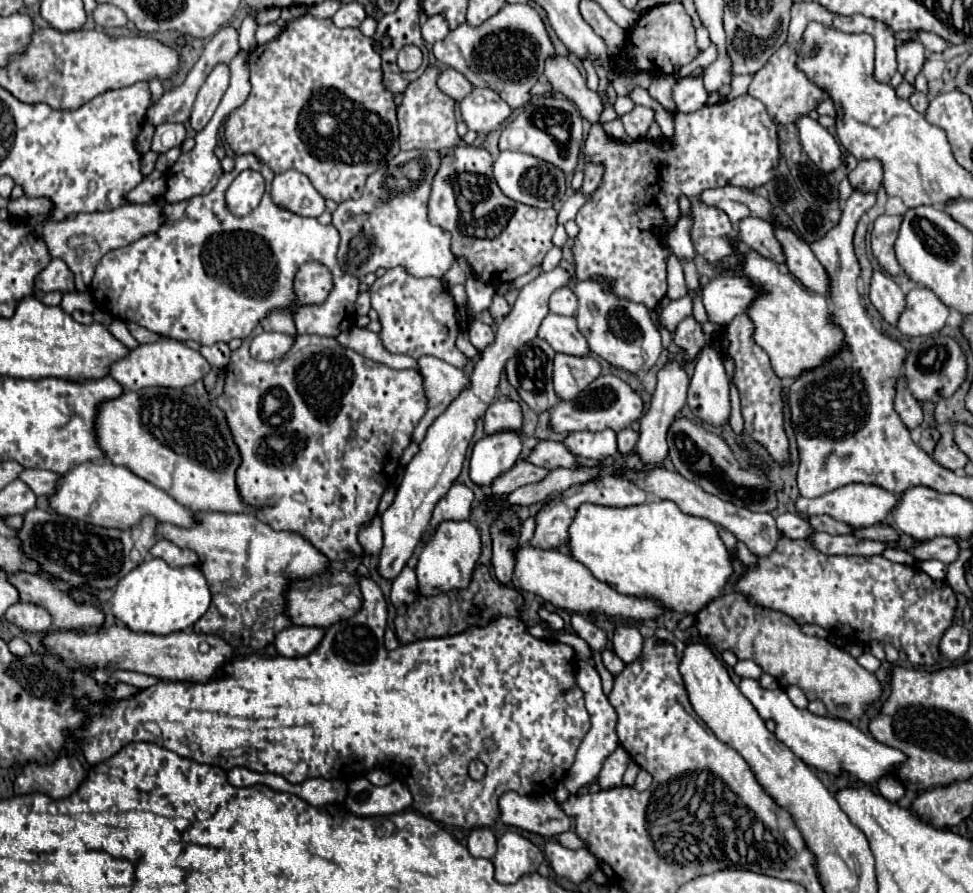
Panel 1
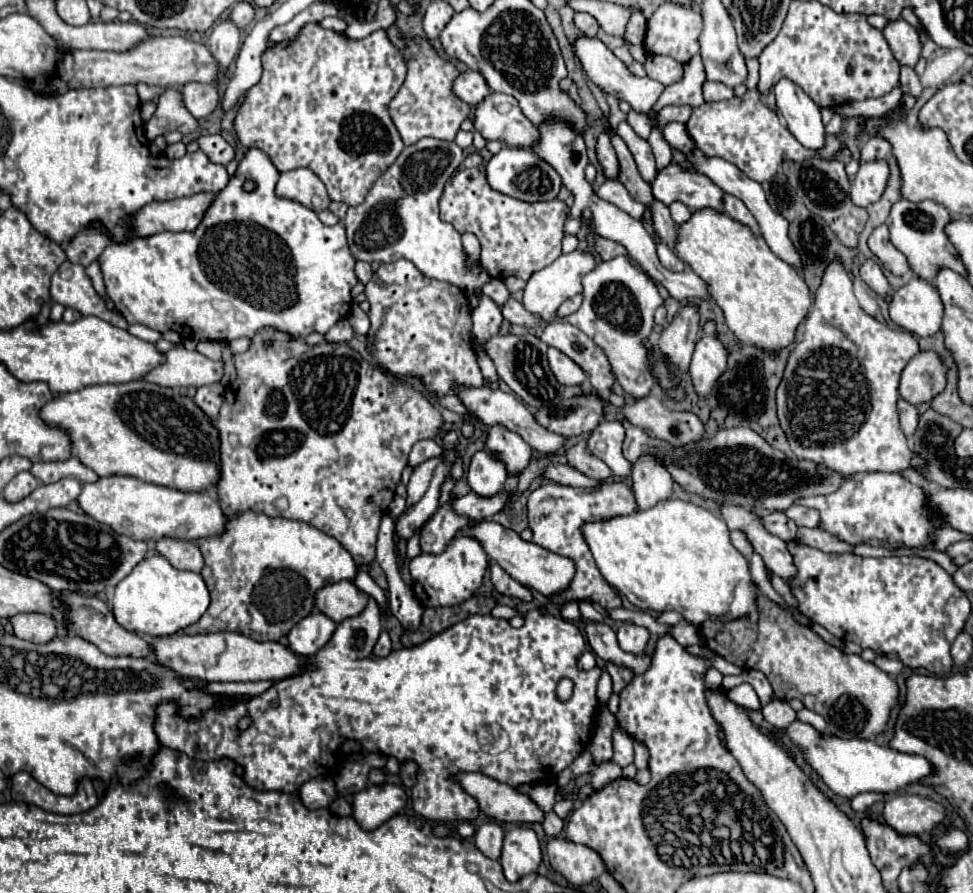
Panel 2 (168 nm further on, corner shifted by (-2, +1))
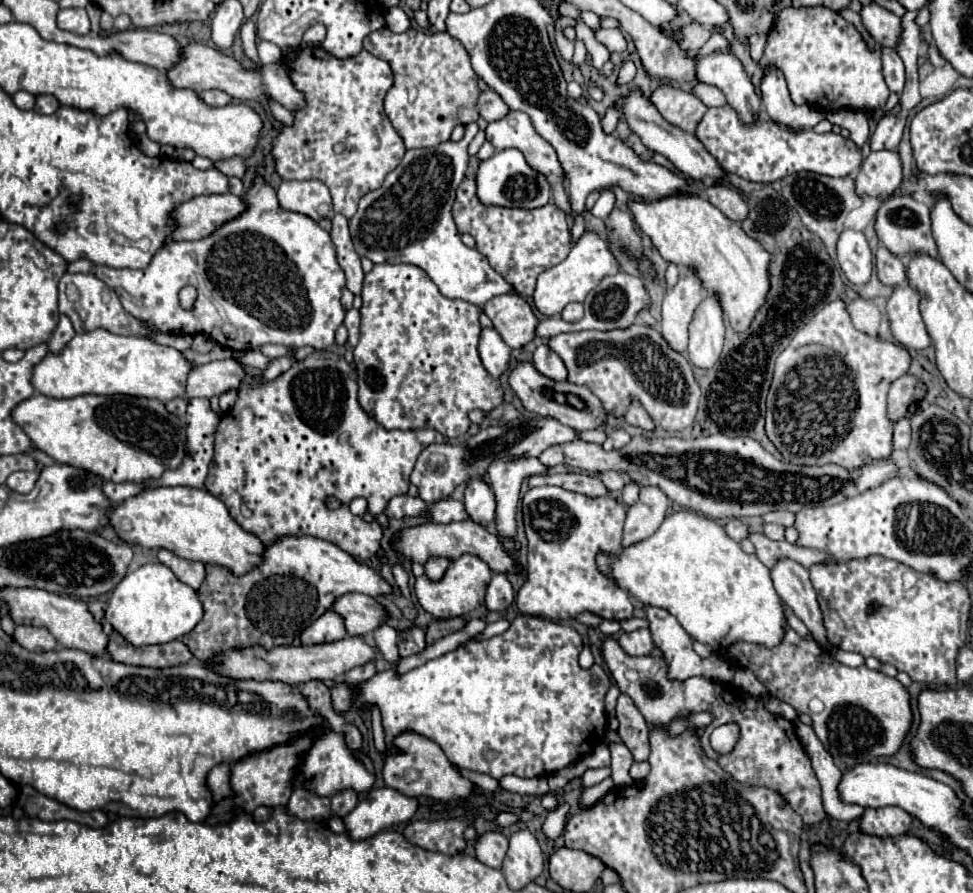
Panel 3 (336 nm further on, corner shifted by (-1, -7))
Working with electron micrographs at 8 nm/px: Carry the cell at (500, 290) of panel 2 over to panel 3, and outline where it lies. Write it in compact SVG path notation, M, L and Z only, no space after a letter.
M501 294L491 298L483 312L491 318L495 330L501 334L507 346L523 348L527 342L535 338L533 330L537 326L537 318L531 306L517 294Z

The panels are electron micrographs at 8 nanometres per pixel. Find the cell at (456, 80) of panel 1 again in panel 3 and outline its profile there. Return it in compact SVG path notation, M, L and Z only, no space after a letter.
M483 90L477 98L477 112L487 120L493 122L497 118L503 118L509 112L509 106L501 100L501 96L493 90Z

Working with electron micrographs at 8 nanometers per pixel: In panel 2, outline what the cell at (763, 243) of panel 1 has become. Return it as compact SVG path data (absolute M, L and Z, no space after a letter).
M724 194L722 204L724 204L724 212L730 214L730 218L734 218L734 220L746 224L746 226L750 226L750 230L752 230L756 236L760 236L760 228L758 228L754 216L750 214L750 210L746 208L746 204L744 204L740 198L736 198L736 196L732 196L732 194Z

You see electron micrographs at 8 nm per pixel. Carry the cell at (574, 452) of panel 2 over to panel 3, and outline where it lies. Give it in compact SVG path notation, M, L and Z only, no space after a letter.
M611 470L611 472L601 472L599 480L605 484L607 490L621 490L621 486L625 486L625 482L629 482L631 478L627 474Z

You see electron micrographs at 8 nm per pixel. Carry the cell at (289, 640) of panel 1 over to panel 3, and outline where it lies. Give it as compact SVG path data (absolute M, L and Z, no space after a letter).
M327 610L321 618L317 618L309 628L303 630L301 644L305 644L305 646L325 644L325 642L343 640L345 636L347 636L347 632L341 622L341 616L333 614L333 610Z

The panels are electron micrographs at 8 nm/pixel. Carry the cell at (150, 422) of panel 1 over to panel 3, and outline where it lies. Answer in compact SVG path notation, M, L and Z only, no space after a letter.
M35 394L13 410L13 420L25 430L33 444L49 454L55 462L89 470L109 482L145 484L149 480L161 478L167 468L179 468L187 456L185 422L177 414L171 414L165 404L155 398L85 394L67 400L55 400L43 394Z

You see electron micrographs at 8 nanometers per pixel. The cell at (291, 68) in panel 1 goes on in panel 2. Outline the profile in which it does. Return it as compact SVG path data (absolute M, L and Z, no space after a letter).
M306 24L294 40L280 42L280 44L268 48L262 56L262 64L264 64L264 74L262 74L260 82L248 92L248 98L246 98L244 106L240 108L236 122L234 122L240 144L244 144L248 148L260 148L262 152L266 152L270 156L272 164L280 172L288 172L294 168L310 168L326 184L326 190L334 202L344 202L348 206L362 204L366 194L370 192L370 186L394 164L394 160L398 158L398 154L404 148L404 142L402 142L402 138L400 138L400 134L398 134L398 130L396 130L396 126L388 114L388 104L396 96L396 92L400 90L400 86L406 78L406 64L398 52L398 48L388 40L384 30L376 30L362 40L350 40L350 38L346 38L334 30L324 30L320 24Z

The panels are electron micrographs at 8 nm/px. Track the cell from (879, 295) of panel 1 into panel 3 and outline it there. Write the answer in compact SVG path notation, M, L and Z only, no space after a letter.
M843 230L837 242L837 260L851 284L863 286L873 274L873 254L863 232Z

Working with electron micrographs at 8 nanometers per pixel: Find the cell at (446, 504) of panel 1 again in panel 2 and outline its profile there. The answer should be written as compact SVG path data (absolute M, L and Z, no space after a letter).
M450 502L444 504L442 508L436 510L434 518L430 518L430 522L422 528L422 534L420 534L422 552L426 552L426 554L442 554L442 550L448 546L448 542L466 524L468 524L466 516L458 516L456 512L452 512Z

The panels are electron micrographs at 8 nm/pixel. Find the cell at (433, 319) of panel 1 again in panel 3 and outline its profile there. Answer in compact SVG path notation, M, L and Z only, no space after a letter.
M375 264L373 270L369 274L365 274L363 280L363 306L361 306L361 336L359 336L359 344L353 350L355 356L355 366L357 366L357 376L359 376L359 404L361 408L373 416L381 426L385 428L401 428L401 430L409 430L409 428L435 428L439 430L445 438L455 438L455 436L463 436L469 430L469 418L467 414L475 408L479 410L491 410L495 406L499 406L503 402L503 388L499 384L497 378L493 378L479 360L477 354L477 342L479 342L479 332L481 332L481 324L479 324L479 312L481 308L475 304L469 304L465 300L449 300L445 298L439 288L431 282L431 278L417 266L411 264Z

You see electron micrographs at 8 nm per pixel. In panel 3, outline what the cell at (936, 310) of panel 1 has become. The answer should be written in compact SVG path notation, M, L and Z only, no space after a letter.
M909 284L897 286L887 300L887 316L891 322L891 332L899 344L905 348L923 350L931 344L931 338L919 312L919 300L919 292Z

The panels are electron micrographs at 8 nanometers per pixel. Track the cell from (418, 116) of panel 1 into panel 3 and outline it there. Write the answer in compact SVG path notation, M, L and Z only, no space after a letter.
M381 28L365 38L363 48L369 50L373 56L387 60L391 64L395 86L385 96L385 114L389 116L393 128L399 132L407 148L429 148L447 142L455 126L459 124L465 126L479 118L475 110L475 100L479 94L477 74L471 68L469 54L465 52L465 48L457 40L453 40L447 32L429 34L429 32L419 32L409 28L403 34L395 34L389 28Z

